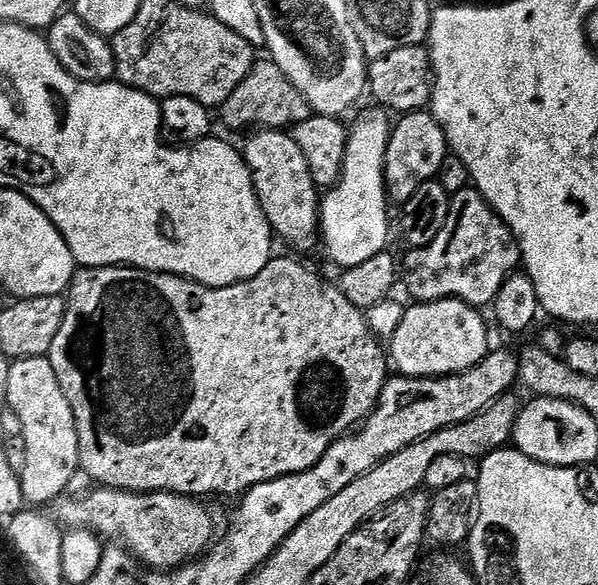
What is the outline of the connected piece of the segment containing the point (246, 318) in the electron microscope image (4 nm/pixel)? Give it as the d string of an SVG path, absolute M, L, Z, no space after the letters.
M277 255L268 261L268 265L261 272L254 274L254 278L244 280L240 284L231 284L225 288L208 288L204 284L196 284L193 280L186 280L183 276L168 276L164 272L147 272L141 268L85 268L81 267L72 278L72 286L66 293L66 314L62 318L62 327L54 337L54 346L50 346L48 360L54 366L54 374L58 374L58 386L62 386L62 394L66 394L66 402L70 402L70 410L74 410L74 422L78 430L78 446L80 447L80 466L83 475L96 480L97 485L106 488L121 488L124 492L174 492L177 496L191 496L193 498L205 498L204 496L236 496L248 491L256 484L277 480L290 474L298 474L310 470L330 450L335 440L342 439L357 426L368 419L368 415L376 408L378 398L382 394L384 384L390 375L390 360L386 355L386 348L376 341L372 328L368 325L365 313L335 283L323 280L316 272L311 272L304 264L291 260L288 256Z

